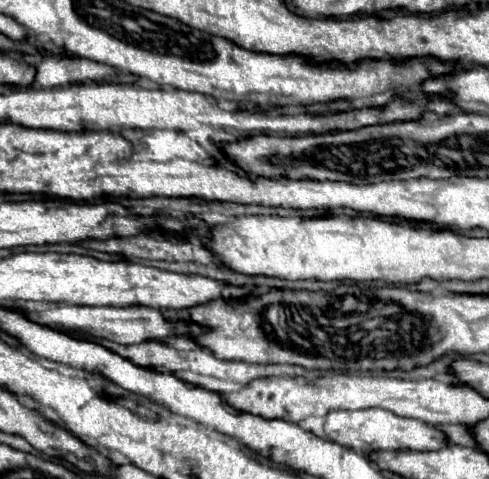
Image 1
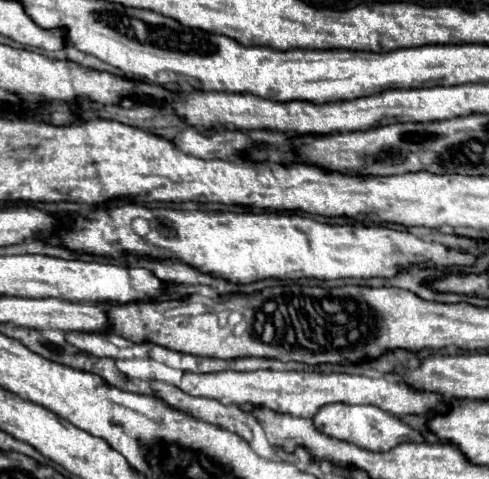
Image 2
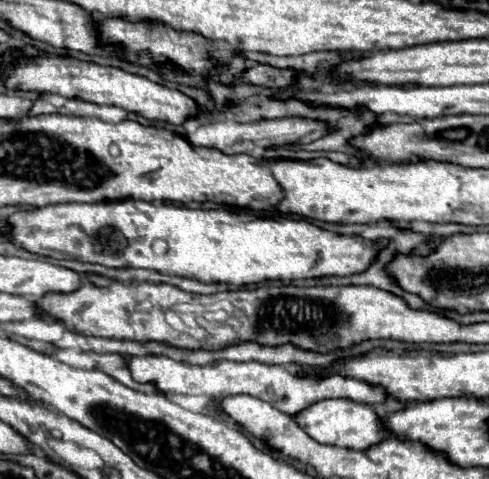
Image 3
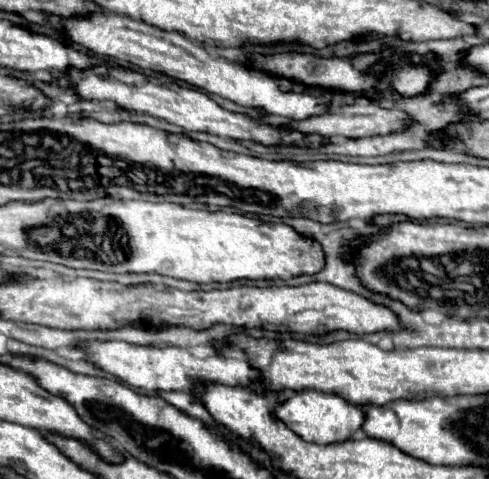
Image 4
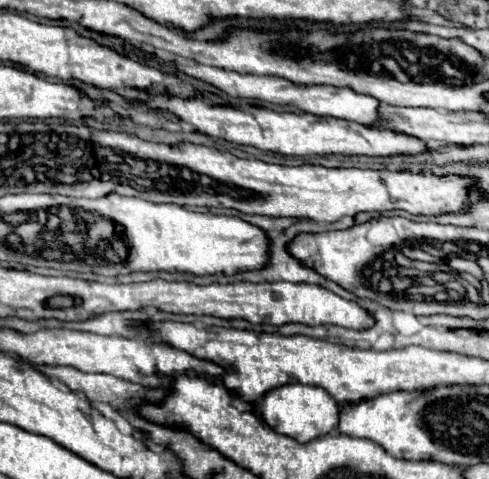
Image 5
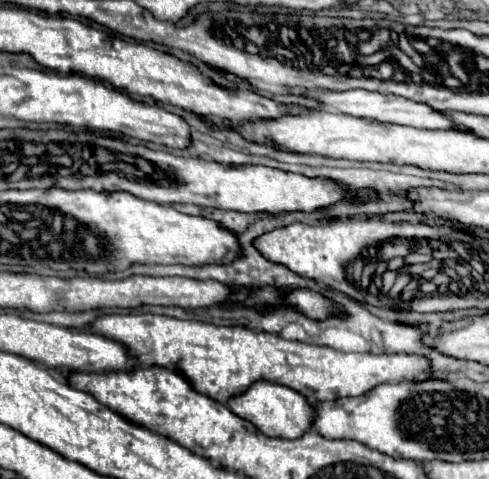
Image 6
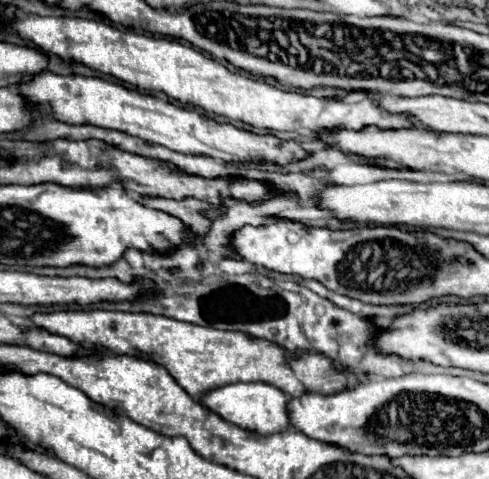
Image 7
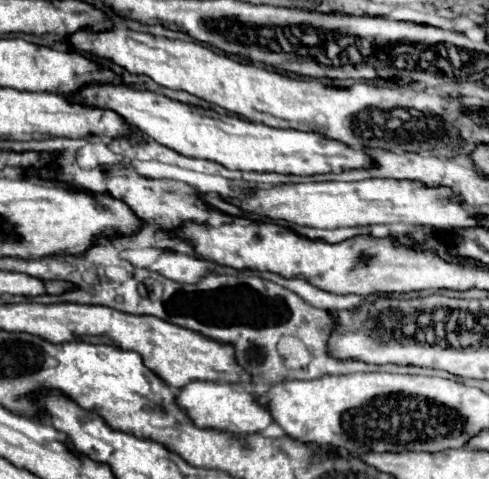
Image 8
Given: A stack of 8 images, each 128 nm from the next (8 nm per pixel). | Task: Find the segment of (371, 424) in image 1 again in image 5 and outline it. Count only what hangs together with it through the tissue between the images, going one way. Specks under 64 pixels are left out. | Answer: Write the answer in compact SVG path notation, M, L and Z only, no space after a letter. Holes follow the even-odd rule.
M286 384L268 390L258 402L254 402L256 414L272 428L284 436L292 436L294 440L308 442L316 436L328 434L338 424L338 404L336 400L322 388L304 386L304 384Z

